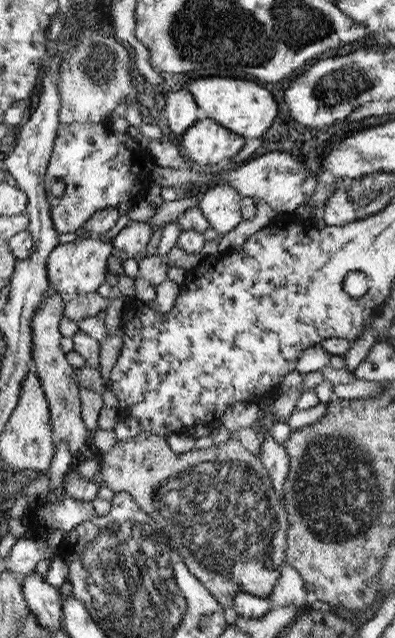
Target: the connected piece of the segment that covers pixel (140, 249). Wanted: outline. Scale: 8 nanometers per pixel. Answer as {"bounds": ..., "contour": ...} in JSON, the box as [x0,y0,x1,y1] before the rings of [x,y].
{"bounds":[113,220,155,262],"contour":[[[151,220],[134,221],[132,225],[125,227],[116,235],[113,244],[118,249],[127,251],[131,257],[140,262],[147,258],[149,243],[155,235],[155,230]]]}

